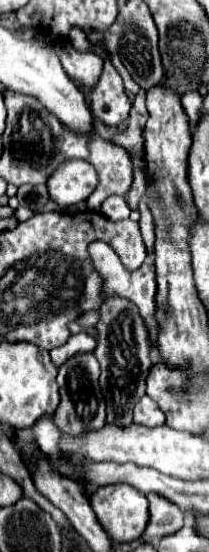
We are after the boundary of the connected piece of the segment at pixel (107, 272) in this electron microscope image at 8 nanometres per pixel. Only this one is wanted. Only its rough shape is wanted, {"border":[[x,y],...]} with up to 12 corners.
{"border":[[102,240],[88,246],[102,298],[136,304],[156,346],[156,270],[130,272]]}

